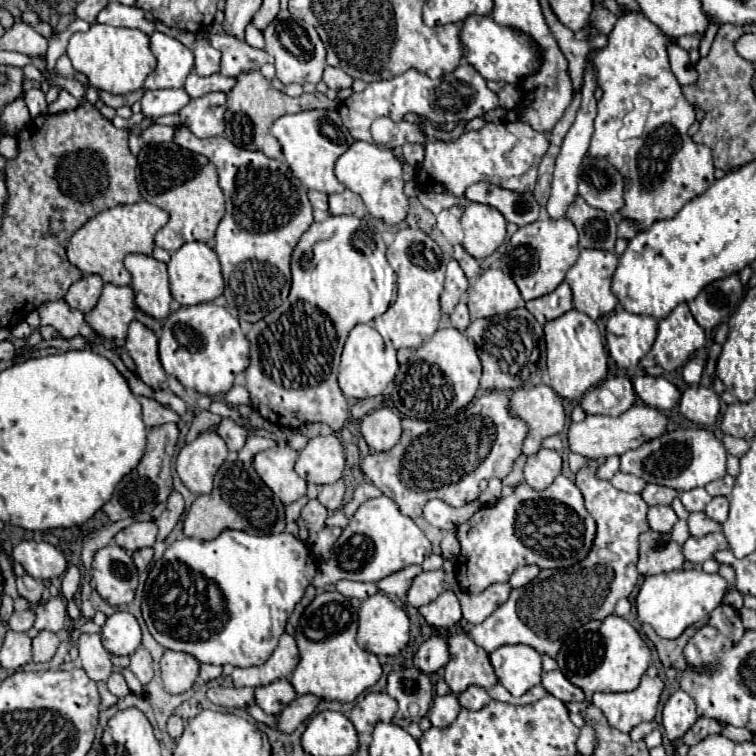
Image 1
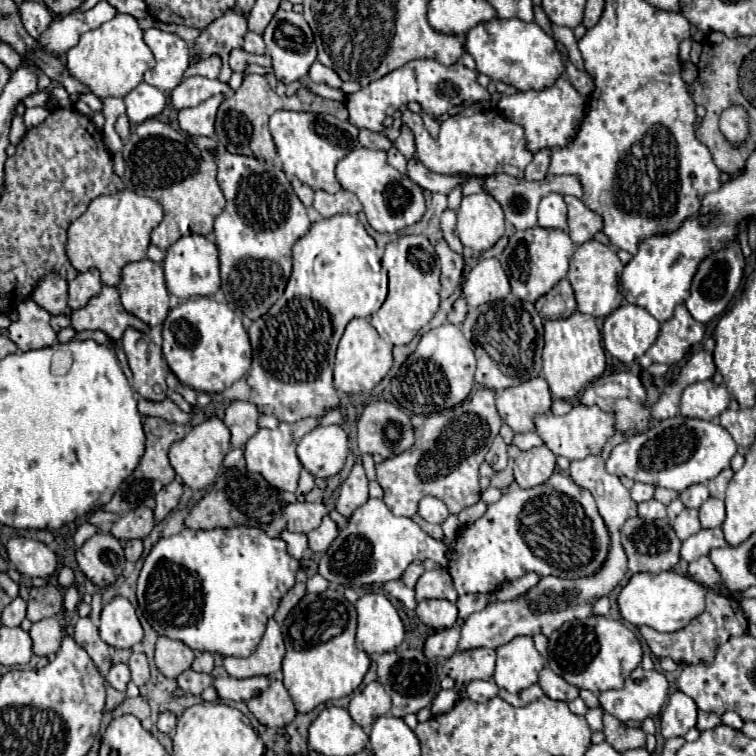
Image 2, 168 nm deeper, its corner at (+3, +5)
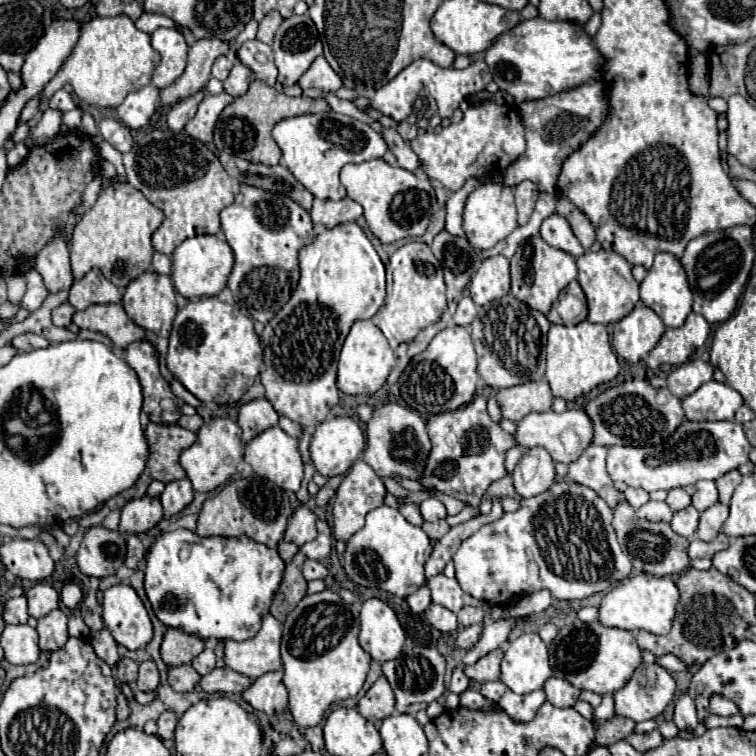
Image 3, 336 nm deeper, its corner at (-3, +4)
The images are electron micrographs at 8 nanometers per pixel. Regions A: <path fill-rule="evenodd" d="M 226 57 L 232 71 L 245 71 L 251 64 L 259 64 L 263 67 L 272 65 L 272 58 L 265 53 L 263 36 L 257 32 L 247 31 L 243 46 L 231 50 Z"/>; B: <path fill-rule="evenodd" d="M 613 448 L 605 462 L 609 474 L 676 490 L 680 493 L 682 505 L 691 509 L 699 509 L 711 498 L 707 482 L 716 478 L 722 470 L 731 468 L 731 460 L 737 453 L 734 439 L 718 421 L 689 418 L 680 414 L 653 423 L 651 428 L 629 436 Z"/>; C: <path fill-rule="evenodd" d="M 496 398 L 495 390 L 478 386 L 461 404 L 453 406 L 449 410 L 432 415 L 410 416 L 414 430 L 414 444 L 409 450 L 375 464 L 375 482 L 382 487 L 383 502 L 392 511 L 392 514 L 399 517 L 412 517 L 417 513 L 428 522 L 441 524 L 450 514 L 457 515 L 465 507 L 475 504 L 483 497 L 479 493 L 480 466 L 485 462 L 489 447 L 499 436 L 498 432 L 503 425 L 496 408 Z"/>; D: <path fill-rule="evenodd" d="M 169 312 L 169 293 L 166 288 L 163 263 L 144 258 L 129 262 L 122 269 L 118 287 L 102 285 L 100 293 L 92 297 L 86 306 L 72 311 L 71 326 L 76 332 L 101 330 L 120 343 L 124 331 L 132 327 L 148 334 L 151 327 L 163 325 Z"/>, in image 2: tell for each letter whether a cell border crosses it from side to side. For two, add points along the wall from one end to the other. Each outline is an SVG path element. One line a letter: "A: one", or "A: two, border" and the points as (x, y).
A: two, border (241, 47), (250, 53), (265, 53)
B: two, border (706, 484), (693, 483), (679, 492)
C: two, border (417, 512), (419, 500), (424, 495), (431, 495), (437, 497), (450, 513)
D: two, border (117, 287), (121, 305), (150, 327)

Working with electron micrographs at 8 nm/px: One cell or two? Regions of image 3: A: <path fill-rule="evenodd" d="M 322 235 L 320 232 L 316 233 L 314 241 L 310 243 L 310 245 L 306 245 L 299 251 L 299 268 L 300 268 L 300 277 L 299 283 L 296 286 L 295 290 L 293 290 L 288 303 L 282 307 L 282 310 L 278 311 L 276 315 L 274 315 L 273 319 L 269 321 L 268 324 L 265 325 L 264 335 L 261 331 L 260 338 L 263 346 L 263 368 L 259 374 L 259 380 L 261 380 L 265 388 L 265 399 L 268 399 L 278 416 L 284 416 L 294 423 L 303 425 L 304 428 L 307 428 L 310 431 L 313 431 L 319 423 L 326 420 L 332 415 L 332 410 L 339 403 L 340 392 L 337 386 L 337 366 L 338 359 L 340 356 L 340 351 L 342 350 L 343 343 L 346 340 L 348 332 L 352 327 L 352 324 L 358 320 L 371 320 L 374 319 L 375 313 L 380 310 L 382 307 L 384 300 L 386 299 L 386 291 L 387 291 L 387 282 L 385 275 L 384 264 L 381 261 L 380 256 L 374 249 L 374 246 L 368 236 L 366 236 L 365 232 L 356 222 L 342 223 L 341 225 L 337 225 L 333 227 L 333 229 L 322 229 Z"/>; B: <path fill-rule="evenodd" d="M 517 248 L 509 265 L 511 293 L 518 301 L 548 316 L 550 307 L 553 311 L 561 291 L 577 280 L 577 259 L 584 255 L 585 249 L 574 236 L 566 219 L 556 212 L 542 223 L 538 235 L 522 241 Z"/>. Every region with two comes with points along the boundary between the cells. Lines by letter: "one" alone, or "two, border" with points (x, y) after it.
A: one
B: two, border (539, 233), (551, 246), (560, 248), (576, 260)

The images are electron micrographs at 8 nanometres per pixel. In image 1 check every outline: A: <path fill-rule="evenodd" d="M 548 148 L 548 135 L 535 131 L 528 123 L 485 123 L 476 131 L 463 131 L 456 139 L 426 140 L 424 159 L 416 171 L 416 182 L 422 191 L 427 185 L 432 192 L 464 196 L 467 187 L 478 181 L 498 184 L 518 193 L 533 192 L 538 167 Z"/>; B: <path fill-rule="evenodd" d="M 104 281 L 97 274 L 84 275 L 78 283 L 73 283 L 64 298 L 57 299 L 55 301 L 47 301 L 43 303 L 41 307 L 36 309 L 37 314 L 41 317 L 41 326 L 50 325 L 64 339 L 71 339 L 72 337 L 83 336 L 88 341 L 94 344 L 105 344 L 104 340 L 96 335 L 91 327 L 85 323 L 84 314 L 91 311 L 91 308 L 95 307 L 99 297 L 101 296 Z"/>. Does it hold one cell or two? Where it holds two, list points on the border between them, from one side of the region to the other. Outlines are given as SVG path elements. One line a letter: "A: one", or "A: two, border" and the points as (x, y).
A: one
B: two, border (64, 297), (64, 300), (70, 306), (84, 313)

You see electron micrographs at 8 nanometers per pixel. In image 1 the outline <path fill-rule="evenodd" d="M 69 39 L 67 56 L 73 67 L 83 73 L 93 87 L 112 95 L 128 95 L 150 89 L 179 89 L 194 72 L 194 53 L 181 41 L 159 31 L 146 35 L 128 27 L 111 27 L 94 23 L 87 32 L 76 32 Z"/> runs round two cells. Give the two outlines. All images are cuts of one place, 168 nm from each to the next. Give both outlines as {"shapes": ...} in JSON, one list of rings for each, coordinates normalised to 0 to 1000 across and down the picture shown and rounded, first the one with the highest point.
{"shapes":[[[[124,30],[115,42],[101,42],[93,50],[87,71],[99,93],[110,97],[123,115],[148,126],[169,126],[190,119],[192,104],[206,89],[206,77],[198,63],[198,46],[184,38]]],[[[210,41],[198,48],[198,63],[206,77],[206,89],[190,107],[190,118],[237,118],[243,115],[245,106],[257,95],[257,70],[251,62],[246,62],[239,54],[230,52]]]]}

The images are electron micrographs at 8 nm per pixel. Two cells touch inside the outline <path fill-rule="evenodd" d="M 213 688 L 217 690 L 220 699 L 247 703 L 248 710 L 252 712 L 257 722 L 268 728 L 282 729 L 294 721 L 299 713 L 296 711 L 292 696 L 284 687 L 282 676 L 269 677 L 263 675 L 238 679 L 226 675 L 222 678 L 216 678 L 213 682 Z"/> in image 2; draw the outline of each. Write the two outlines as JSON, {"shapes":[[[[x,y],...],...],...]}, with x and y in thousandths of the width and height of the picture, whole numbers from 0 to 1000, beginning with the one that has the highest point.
{"shapes":[[[[299,893],[294,897],[286,897],[282,902],[282,910],[287,913],[291,925],[328,930],[340,919],[351,915],[357,901],[358,896],[349,893],[321,898]]],[[[373,894],[358,896],[354,911],[328,927],[327,937],[341,956],[365,964],[381,960],[396,943],[386,921],[376,909]]]]}

